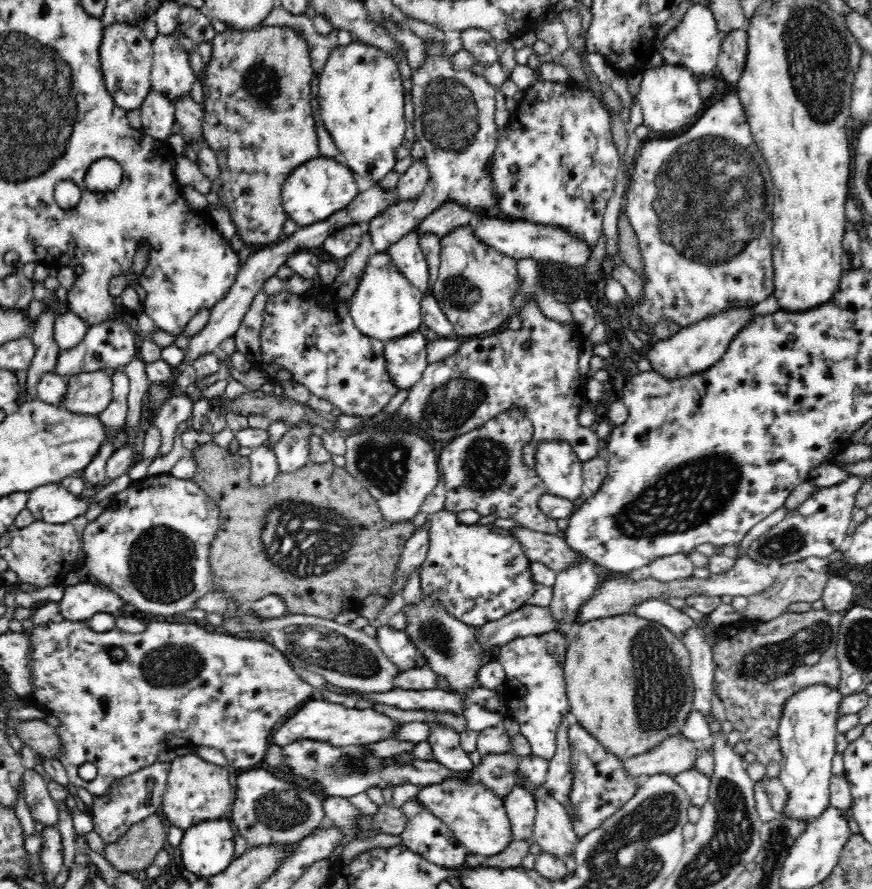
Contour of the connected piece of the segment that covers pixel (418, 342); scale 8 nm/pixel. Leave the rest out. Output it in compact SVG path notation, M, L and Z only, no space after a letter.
M418 329L412 334L384 342L386 369L398 390L410 389L422 378L428 366L428 341Z

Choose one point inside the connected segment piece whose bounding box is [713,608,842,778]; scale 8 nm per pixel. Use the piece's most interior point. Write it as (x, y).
(758, 666)

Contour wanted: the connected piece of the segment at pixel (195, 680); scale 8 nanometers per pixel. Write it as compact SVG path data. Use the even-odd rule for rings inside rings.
M151 618L145 621L145 626L143 632L135 634L121 631L118 628L108 632L94 632L85 621L72 622L63 619L62 622L46 622L45 624L36 625L33 631L28 634L28 639L33 645L33 664L30 665L30 677L32 677L32 685L34 685L29 697L33 700L36 708L42 710L45 714L54 715L60 720L60 724L56 727L56 733L60 737L60 743L64 745L64 750L58 756L58 760L64 765L73 789L82 787L94 797L107 796L116 780L122 780L126 776L154 764L160 752L174 750L183 746L212 746L212 748L217 748L223 752L227 758L228 767L243 770L255 768L258 763L262 762L270 745L271 734L275 730L274 724L284 714L294 710L298 704L304 704L310 700L308 696L312 698L316 696L317 690L300 679L300 676L294 671L294 666L282 655L282 652L266 641L236 638L235 635L226 633L207 632L201 626L196 626L196 624L178 624L178 622L170 622L170 619L158 620ZM116 646L120 646L124 650L126 660L120 662L120 664L114 662L108 664L108 658L110 658L108 654ZM84 762L92 762L96 766L97 775L93 780L85 781L78 775L78 768Z

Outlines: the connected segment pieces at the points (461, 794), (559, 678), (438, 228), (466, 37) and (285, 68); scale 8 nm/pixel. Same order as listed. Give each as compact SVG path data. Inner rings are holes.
M450 777L445 781L422 787L415 798L439 820L444 821L470 853L494 856L513 841L511 824L502 798L483 786L477 777L469 781Z
M552 630L538 636L515 638L500 648L496 660L506 673L506 682L501 691L505 698L511 699L507 707L508 717L518 722L520 733L530 743L531 754L546 760L555 755L557 730L562 717L569 712L563 673L567 648L566 636Z
M447 202L432 212L430 216L424 220L414 229L417 230L419 236L426 234L426 232L433 232L440 237L446 236L459 226L474 223L476 214L465 207L461 207L455 202Z
M468 28L461 32L463 49L468 50L480 65L492 65L499 60L497 43L492 33L482 28Z
M266 26L262 28L255 28L252 30L252 34L244 34L243 32L235 32L228 30L225 33L215 33L215 38L212 43L212 58L206 66L204 72L200 72L198 81L204 87L204 113L202 126L202 138L206 146L210 147L215 153L221 169L222 184L218 190L218 196L221 204L228 208L231 219L233 220L237 234L239 234L244 245L248 245L253 249L264 246L269 246L279 242L280 236L282 236L283 226L287 219L287 214L283 209L281 199L281 188L288 179L288 176L306 162L322 156L318 149L318 137L316 136L316 120L312 116L311 101L311 87L310 83L314 77L314 70L311 66L310 50L307 41L302 37L300 33L292 30L288 27L274 27ZM228 35L233 35L234 40L227 40Z

